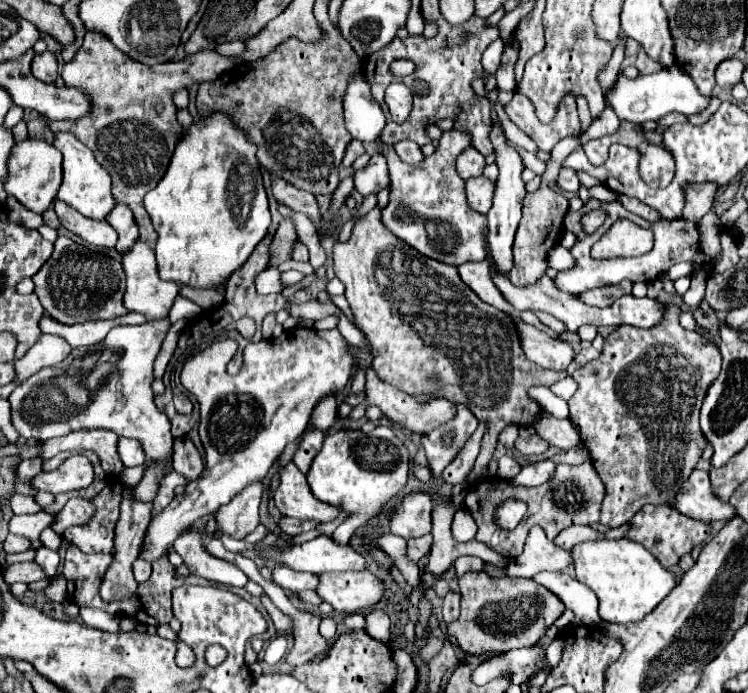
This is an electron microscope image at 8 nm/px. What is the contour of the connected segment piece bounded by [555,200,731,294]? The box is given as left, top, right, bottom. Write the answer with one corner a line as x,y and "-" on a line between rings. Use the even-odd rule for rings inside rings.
591,200
591,202
585,204
579,212
571,212
571,210
567,212
567,216
565,216
565,230
575,232
579,240
577,240
577,244
575,244
573,250
571,250
573,256
577,258
577,266
571,268
571,270
559,272
559,276
555,278
555,284
557,284
561,290
571,292
571,294
581,294
581,292
585,292
585,290
589,290
589,288
601,288
601,286
619,284
621,280
653,282
653,280
657,280
663,272
667,272
667,270
671,268
671,264
677,264
677,262
689,262
689,264
693,264
693,270
695,270
695,272
705,272
707,278
709,278
709,276
715,276
715,274
719,274
719,272
725,272
727,268
731,268
729,264
723,264
723,266
719,266
719,270
717,270
717,264
719,264
719,262
717,262
717,260
713,262
711,256
707,256
707,254
703,252
703,248
701,248
701,236
699,236
697,224
695,224
695,222
689,222
689,220
683,220
683,218
679,218
679,220
661,220
661,222
655,224
655,226
649,226
649,222
645,220
645,228
653,228
653,232
655,232
655,246
653,246
653,250
651,250
649,254
645,254
645,256
639,256
639,258
617,258
617,260
593,260
593,258
591,258
591,246
615,224
615,220
621,220
621,218
627,218
627,220
641,220
639,216
627,212
619,202
603,204
603,202
599,202
599,200
-
595,208
603,208
605,214
607,214
607,218
605,218
605,222
603,222
593,234
585,234
585,230
581,228
579,220
581,220
583,214
587,214
587,212
591,212
591,210
595,210

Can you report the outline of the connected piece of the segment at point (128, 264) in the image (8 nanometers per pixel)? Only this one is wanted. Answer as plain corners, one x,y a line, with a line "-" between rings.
137,240
135,246
127,254
123,254
123,268
127,274
127,292
123,296
123,306
129,312
139,312
147,316
147,322
167,318
175,298
179,296
179,286
175,282
163,282
159,278
153,248
145,240

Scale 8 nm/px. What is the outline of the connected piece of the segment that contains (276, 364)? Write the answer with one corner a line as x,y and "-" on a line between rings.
291,328
277,338
247,344
241,370
229,376
225,366
235,352
237,344
227,338
205,348
183,366
181,382
201,404
199,438
205,448
205,470
151,520
141,550
141,558
149,562
167,554
173,540
201,516
215,514
247,484
265,478
287,442
303,434
319,400
341,392
355,368
369,368
373,360
369,342
365,348
357,348
339,330
321,332
313,328

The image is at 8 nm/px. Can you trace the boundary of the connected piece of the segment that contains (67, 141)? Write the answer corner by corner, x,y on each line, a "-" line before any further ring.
59,132
55,136
55,148
63,154
63,184
57,198
87,218
105,220
107,212
111,212
111,208
115,208
117,204
111,194
111,176
107,174
107,170
95,160
93,152
69,132

